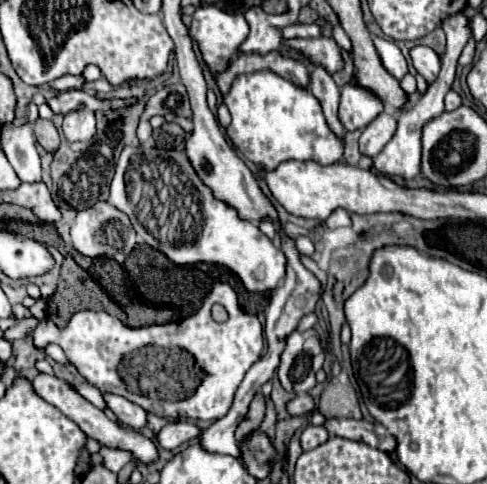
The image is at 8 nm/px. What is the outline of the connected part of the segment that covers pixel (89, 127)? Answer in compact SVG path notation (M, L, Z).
M80 108L74 110L70 114L64 116L64 136L74 142L74 140L92 140L92 136L96 134L96 120L94 120L94 112L88 108Z

